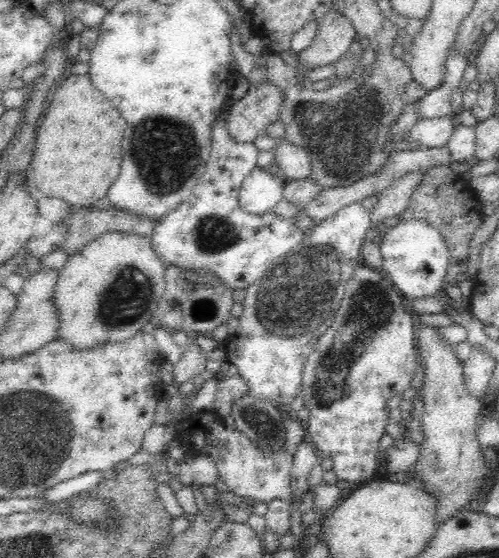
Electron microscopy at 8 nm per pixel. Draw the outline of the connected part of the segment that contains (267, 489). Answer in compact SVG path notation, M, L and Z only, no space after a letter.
M198 407L186 412L182 419L185 424L184 429L178 432L176 438L183 444L185 450L189 451L193 446L197 450L197 456L210 456L218 470L217 478L226 483L228 491L232 494L256 503L268 503L275 499L292 503L290 474L293 456L296 447L307 440L308 437L305 422L298 420L288 410L282 410L282 414L284 415L283 431L286 434L286 443L282 450L276 450L276 452L258 450L257 446L244 433L227 427L215 412L205 407Z

